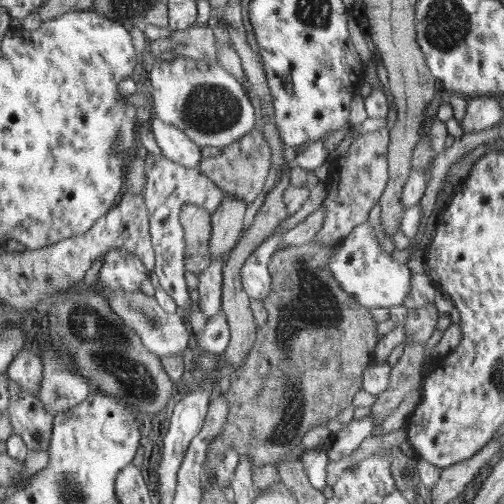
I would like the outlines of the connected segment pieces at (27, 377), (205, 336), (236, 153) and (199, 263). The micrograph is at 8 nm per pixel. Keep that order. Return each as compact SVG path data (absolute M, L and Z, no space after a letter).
M21 351L10 364L7 374L19 382L19 385L28 392L35 393L39 398L41 384L45 378L45 366L42 359L35 352Z
M222 310L207 320L203 331L196 336L199 348L207 353L223 356L230 343L230 324L227 314Z
M252 132L241 138L236 144L224 148L221 154L213 158L204 158L198 170L219 188L222 188L225 193L237 195L250 205L268 186L272 156L273 152L271 152L269 144L264 138L261 138L260 134Z
M188 206L180 218L185 228L185 268L199 276L212 263L212 212Z

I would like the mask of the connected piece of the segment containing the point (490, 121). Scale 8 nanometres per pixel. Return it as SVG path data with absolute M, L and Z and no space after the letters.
M495 97L467 98L465 114L458 123L463 135L469 132L480 132L495 126L503 111L498 102L498 98Z

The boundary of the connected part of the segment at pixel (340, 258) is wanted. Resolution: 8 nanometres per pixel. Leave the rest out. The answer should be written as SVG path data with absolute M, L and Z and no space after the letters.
M369 221L355 227L345 240L334 247L335 252L328 258L330 272L344 291L351 294L361 306L371 309L403 304L403 298L411 287L409 269L405 264L399 264L391 259L383 249L378 248L376 230Z

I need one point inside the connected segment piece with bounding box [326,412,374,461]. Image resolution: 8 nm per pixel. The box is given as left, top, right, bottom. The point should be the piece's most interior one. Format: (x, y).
(349, 437)

